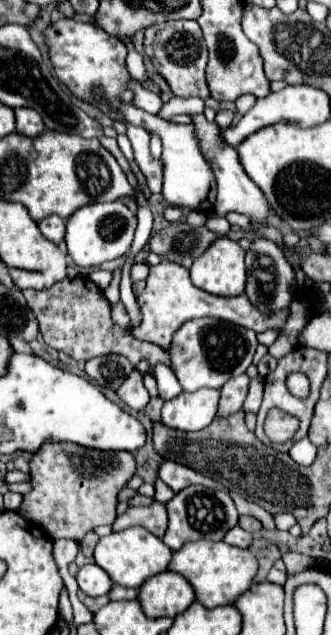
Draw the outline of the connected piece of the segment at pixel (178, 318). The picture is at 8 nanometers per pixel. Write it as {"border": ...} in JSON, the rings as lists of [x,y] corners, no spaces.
{"border":[[[161,261],[159,265],[149,265],[149,277],[147,277],[147,287],[143,293],[137,297],[137,303],[141,305],[143,321],[137,329],[131,329],[135,337],[143,341],[151,341],[163,349],[169,349],[171,345],[171,335],[177,331],[177,327],[195,317],[217,317],[217,319],[227,319],[229,323],[237,323],[241,327],[261,331],[261,329],[271,329],[271,327],[283,327],[287,321],[289,311],[279,311],[277,315],[265,317],[261,315],[247,299],[247,295],[239,297],[217,297],[209,295],[203,289],[195,287],[189,279],[189,271],[177,263],[171,261]]]}

